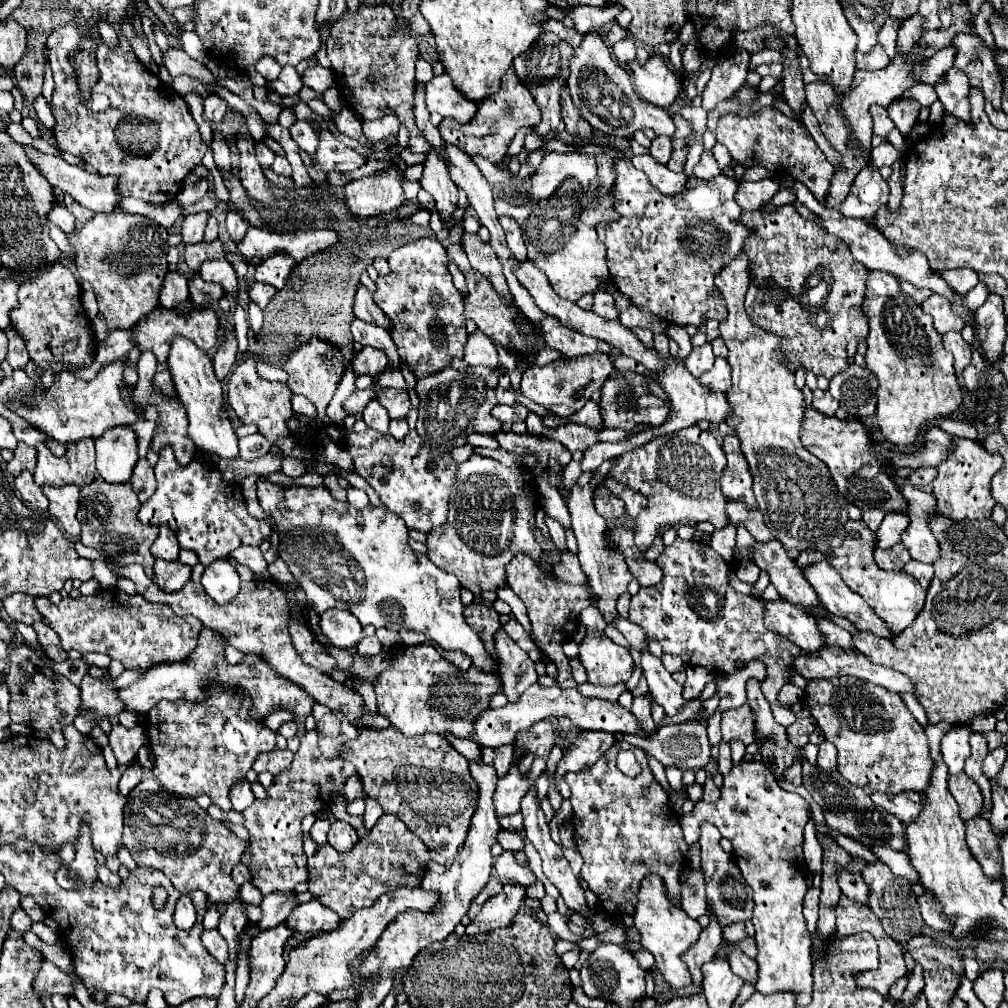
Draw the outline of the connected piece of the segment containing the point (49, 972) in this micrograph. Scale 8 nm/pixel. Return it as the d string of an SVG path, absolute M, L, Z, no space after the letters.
M47 960L43 962L43 966L41 966L41 970L39 970L39 974L33 982L33 990L39 998L43 994L49 994L49 996L51 994L63 994L63 996L67 996L67 994L73 992L73 988L75 988L75 978L63 974L53 962L47 962Z

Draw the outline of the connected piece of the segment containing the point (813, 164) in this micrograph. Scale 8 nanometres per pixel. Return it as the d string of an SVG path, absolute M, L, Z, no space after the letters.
M761 108L759 112L745 118L727 112L725 116L721 116L717 124L717 140L729 150L733 160L741 166L763 166L769 172L777 174L785 168L785 174L791 174L795 180L803 182L819 202L821 196L825 196L825 190L829 190L833 166L827 162L825 154L819 150L807 128L775 108Z

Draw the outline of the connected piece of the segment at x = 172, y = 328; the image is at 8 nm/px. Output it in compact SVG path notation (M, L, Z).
M155 308L149 316L145 316L143 320L139 320L139 324L133 326L135 332L135 340L141 352L151 350L157 356L157 388L165 388L165 392L175 392L173 382L169 380L169 372L165 372L165 356L169 352L169 342L173 336L181 334L189 340L193 340L201 350L211 350L217 344L217 330L219 330L219 320L217 314L211 308L203 308L203 310L193 310L189 314L177 314L175 310L167 310L167 308Z

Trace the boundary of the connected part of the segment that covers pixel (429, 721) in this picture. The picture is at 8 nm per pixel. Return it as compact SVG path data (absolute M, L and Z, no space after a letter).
M431 644L401 646L389 654L389 664L391 666L373 682L377 712L405 736L435 732L469 740L477 716L489 708L491 696L501 692L501 678L497 678L497 672L481 672L475 666L461 670L445 660Z

